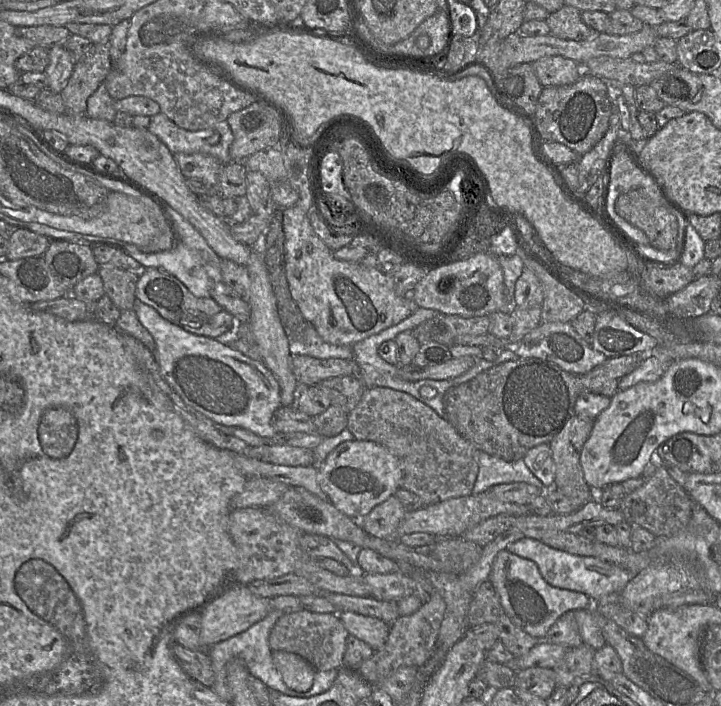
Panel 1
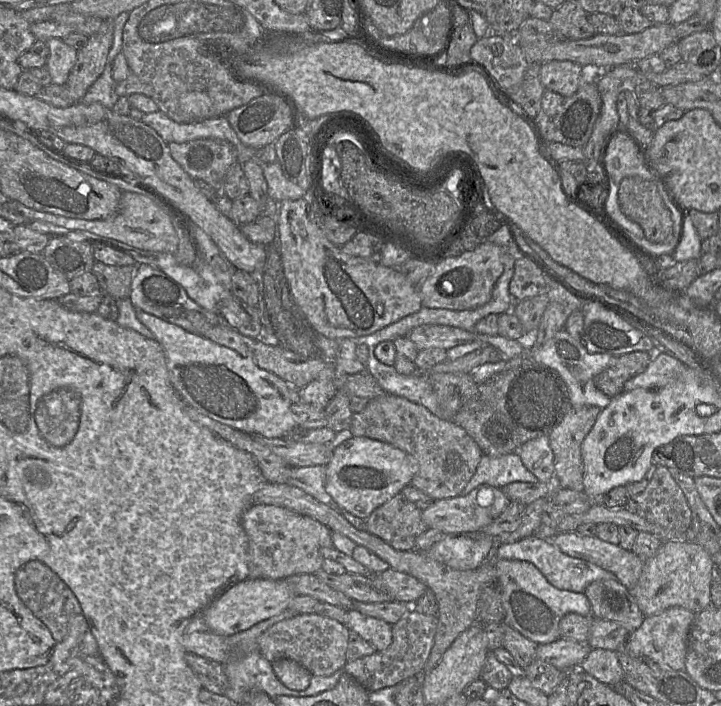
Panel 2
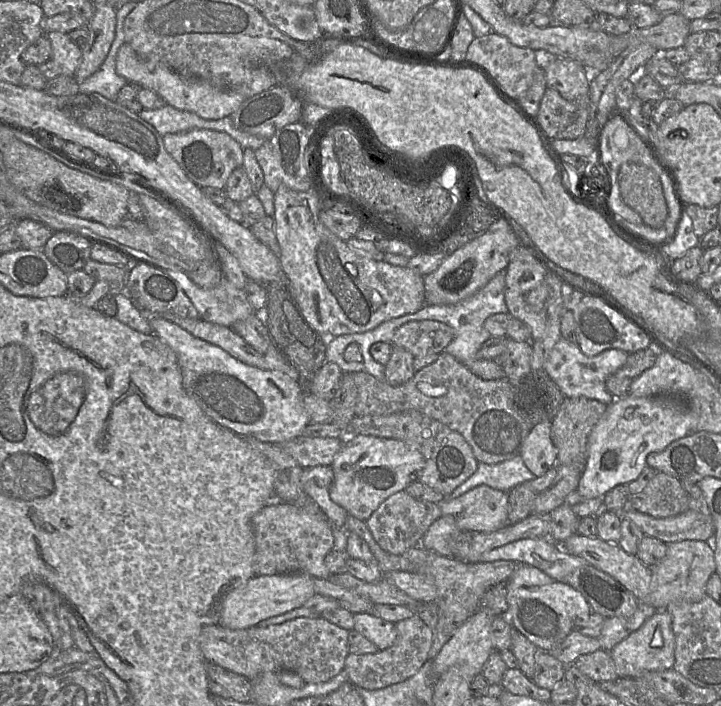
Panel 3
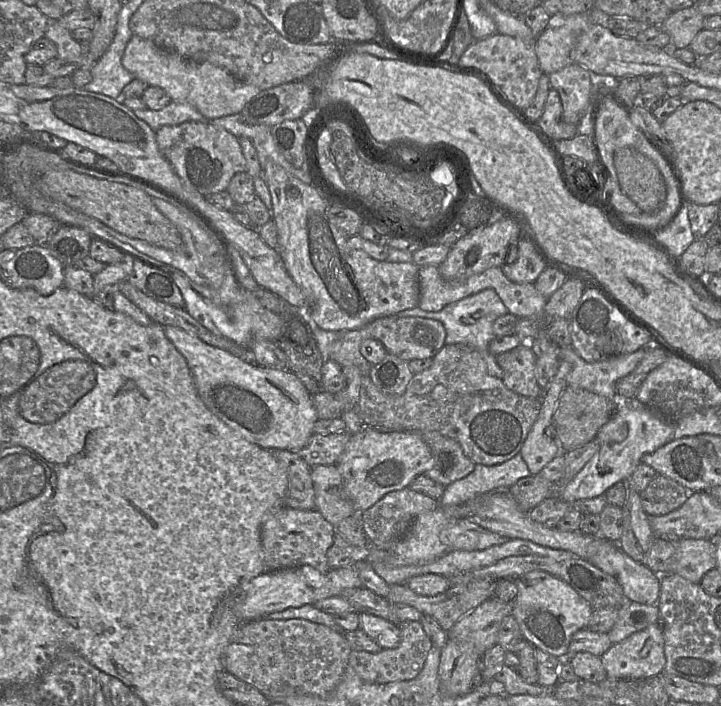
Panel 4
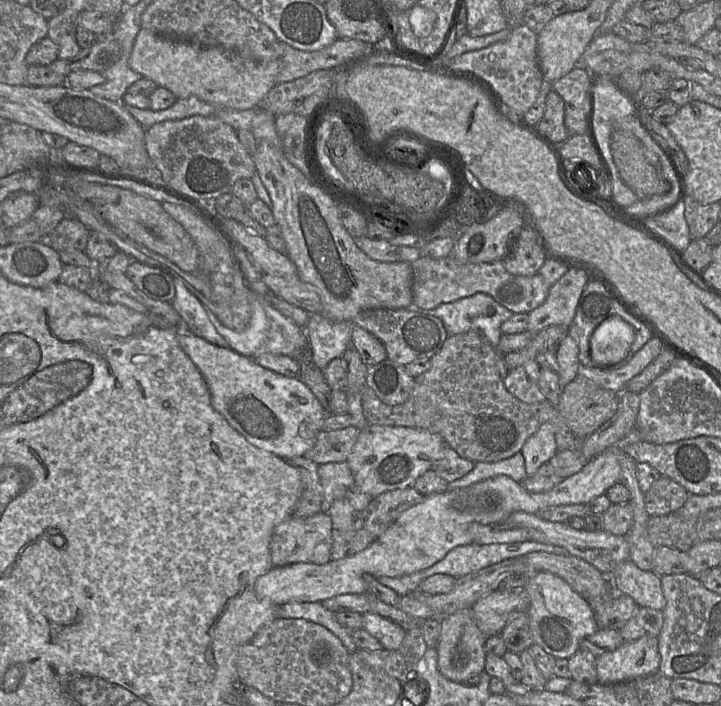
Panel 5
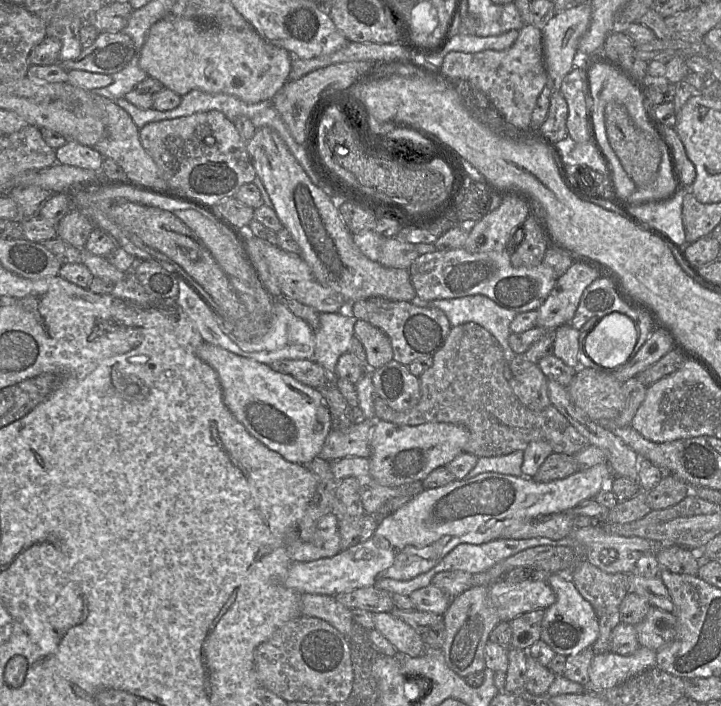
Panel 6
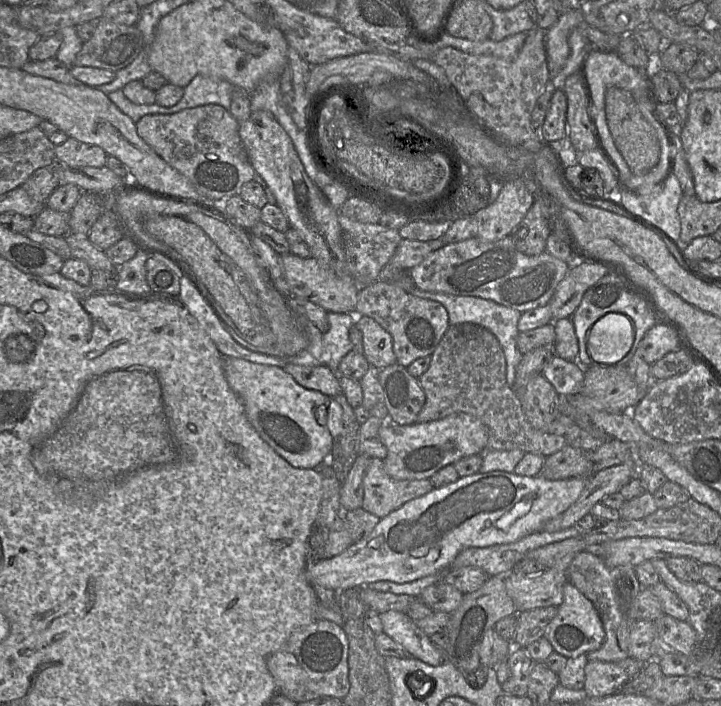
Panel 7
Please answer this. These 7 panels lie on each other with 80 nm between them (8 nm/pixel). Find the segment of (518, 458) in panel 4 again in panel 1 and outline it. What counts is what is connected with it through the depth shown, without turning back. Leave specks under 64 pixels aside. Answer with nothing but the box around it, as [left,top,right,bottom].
[472,451,551,494]

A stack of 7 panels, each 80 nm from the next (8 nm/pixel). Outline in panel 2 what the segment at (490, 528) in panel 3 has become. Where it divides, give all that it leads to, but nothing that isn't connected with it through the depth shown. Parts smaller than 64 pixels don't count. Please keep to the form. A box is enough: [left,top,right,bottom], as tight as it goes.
[422,485,510,534]

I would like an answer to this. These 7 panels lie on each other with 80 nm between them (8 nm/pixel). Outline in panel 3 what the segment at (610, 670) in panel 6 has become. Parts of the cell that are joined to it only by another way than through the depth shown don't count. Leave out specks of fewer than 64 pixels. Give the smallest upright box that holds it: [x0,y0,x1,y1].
[608,610,675,678]

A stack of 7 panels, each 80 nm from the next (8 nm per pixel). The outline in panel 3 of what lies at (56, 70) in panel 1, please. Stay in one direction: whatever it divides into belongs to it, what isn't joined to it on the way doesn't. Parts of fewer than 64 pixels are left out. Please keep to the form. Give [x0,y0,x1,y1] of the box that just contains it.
[45,31,82,76]

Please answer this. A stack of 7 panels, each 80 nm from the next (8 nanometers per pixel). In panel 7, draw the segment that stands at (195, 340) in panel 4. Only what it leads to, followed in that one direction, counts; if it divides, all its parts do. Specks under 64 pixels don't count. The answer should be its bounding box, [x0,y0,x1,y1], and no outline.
[223,357,343,469]

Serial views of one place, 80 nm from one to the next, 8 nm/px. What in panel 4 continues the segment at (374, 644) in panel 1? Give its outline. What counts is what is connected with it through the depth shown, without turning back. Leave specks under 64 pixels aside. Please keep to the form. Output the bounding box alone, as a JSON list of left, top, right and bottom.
[359,612,401,649]

